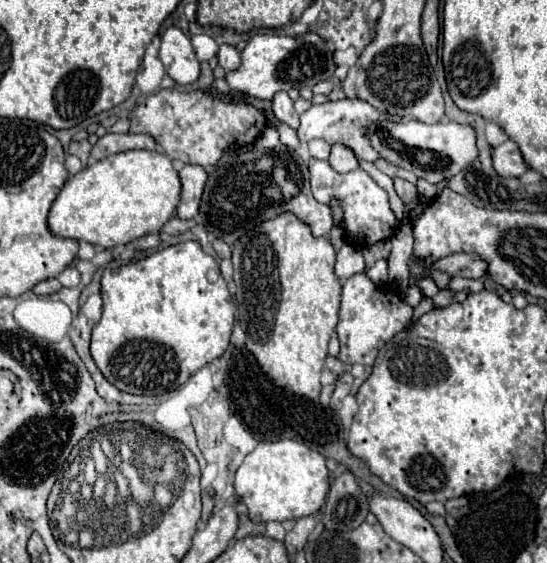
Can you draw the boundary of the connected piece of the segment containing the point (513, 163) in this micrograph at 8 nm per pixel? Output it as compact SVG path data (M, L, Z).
M506 140L504 144L494 146L492 148L492 160L494 160L494 170L500 176L516 176L518 178L530 170L514 140Z

